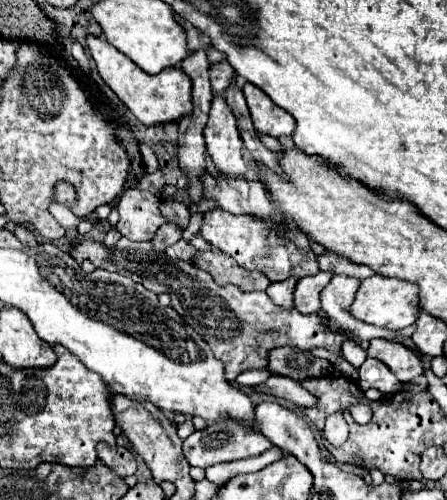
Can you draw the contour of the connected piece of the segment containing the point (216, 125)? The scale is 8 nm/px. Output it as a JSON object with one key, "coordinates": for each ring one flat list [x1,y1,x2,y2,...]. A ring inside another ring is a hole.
{"coordinates":[[215,94,209,122,205,126,205,144,207,154,211,156,217,170,225,176,245,176,243,160,243,140,237,130,235,116,227,102]]}

